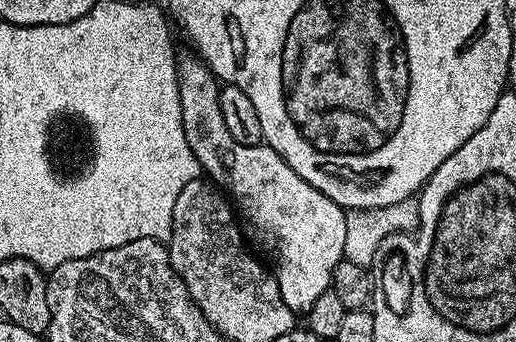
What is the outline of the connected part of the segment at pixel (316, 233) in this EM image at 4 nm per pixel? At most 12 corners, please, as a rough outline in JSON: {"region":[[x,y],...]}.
{"region":[[176,65],[182,125],[245,240],[307,314],[347,212],[274,149],[230,137],[222,86]]}

